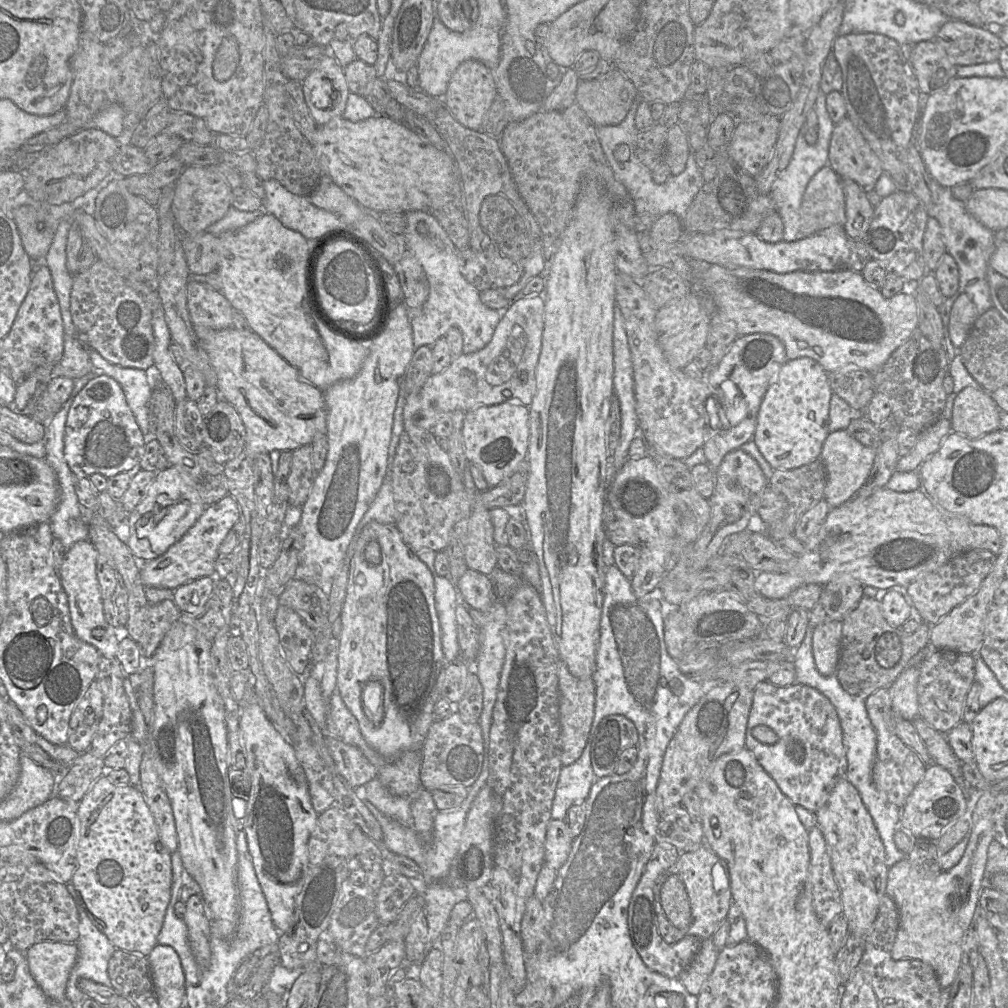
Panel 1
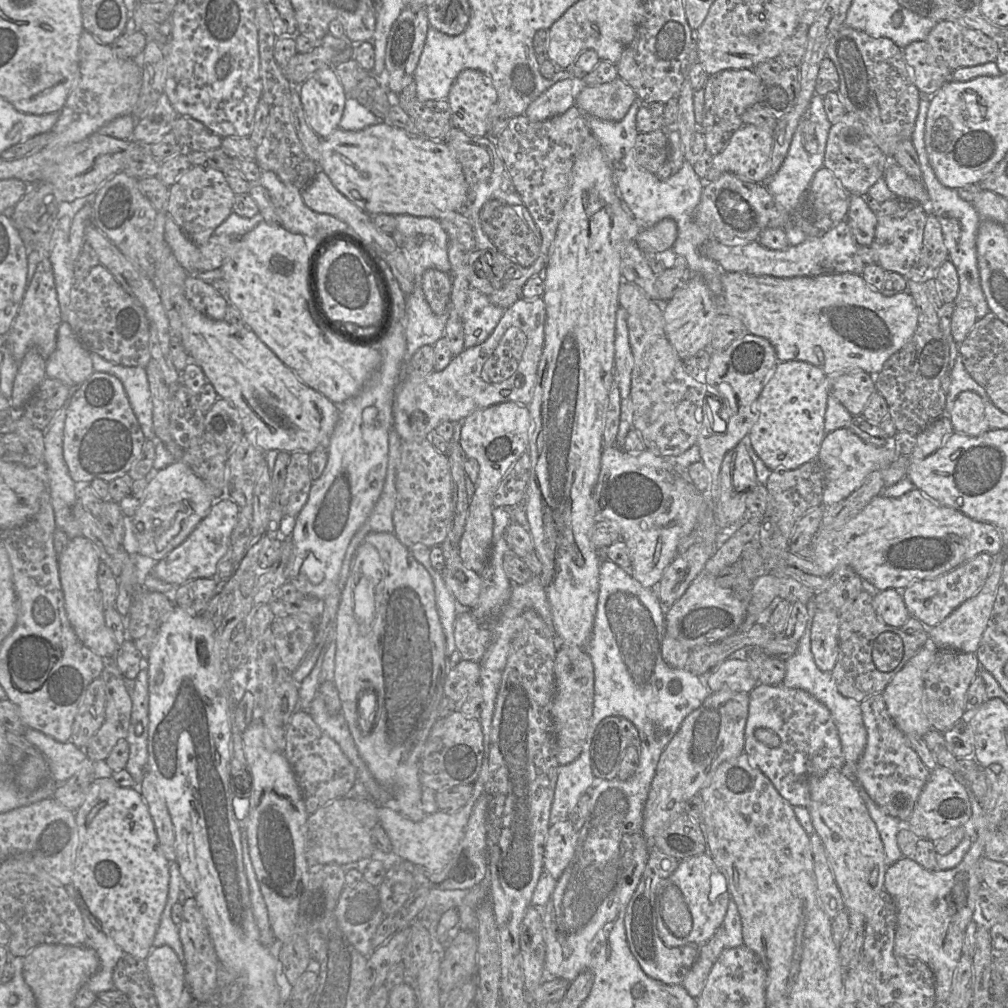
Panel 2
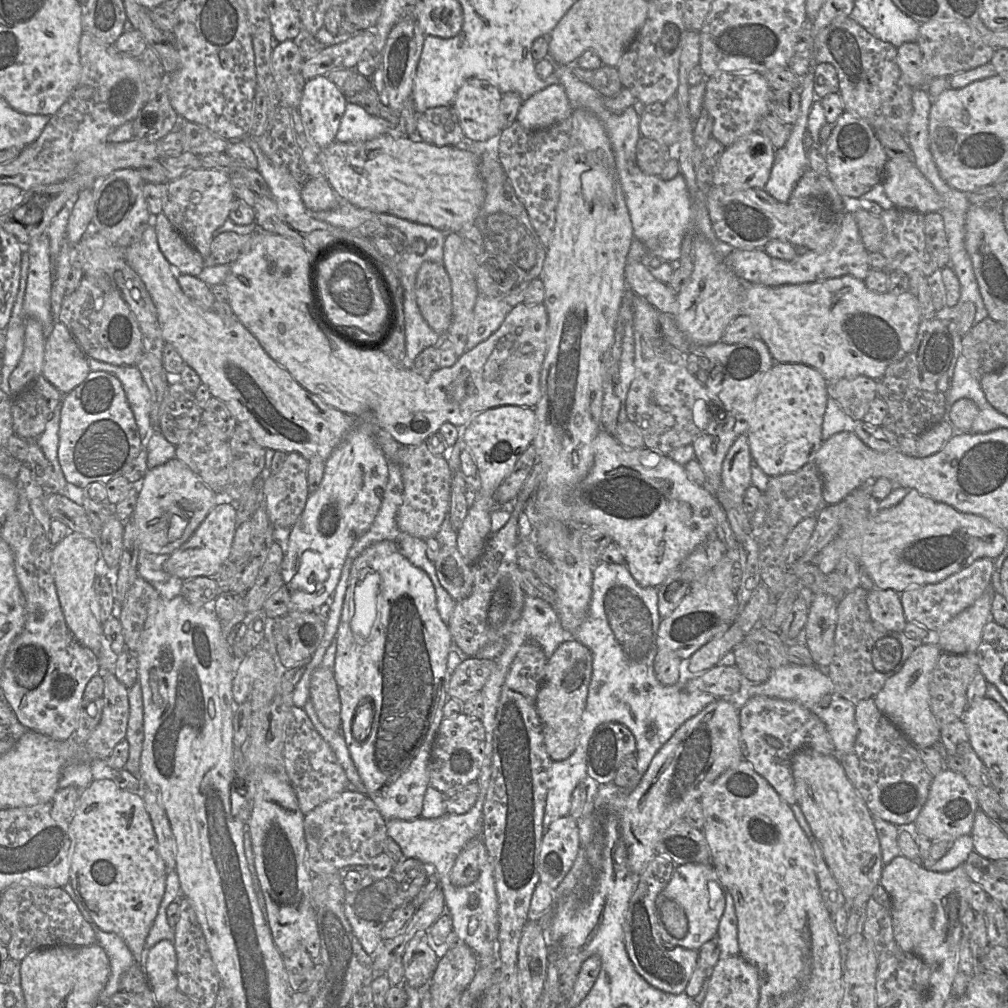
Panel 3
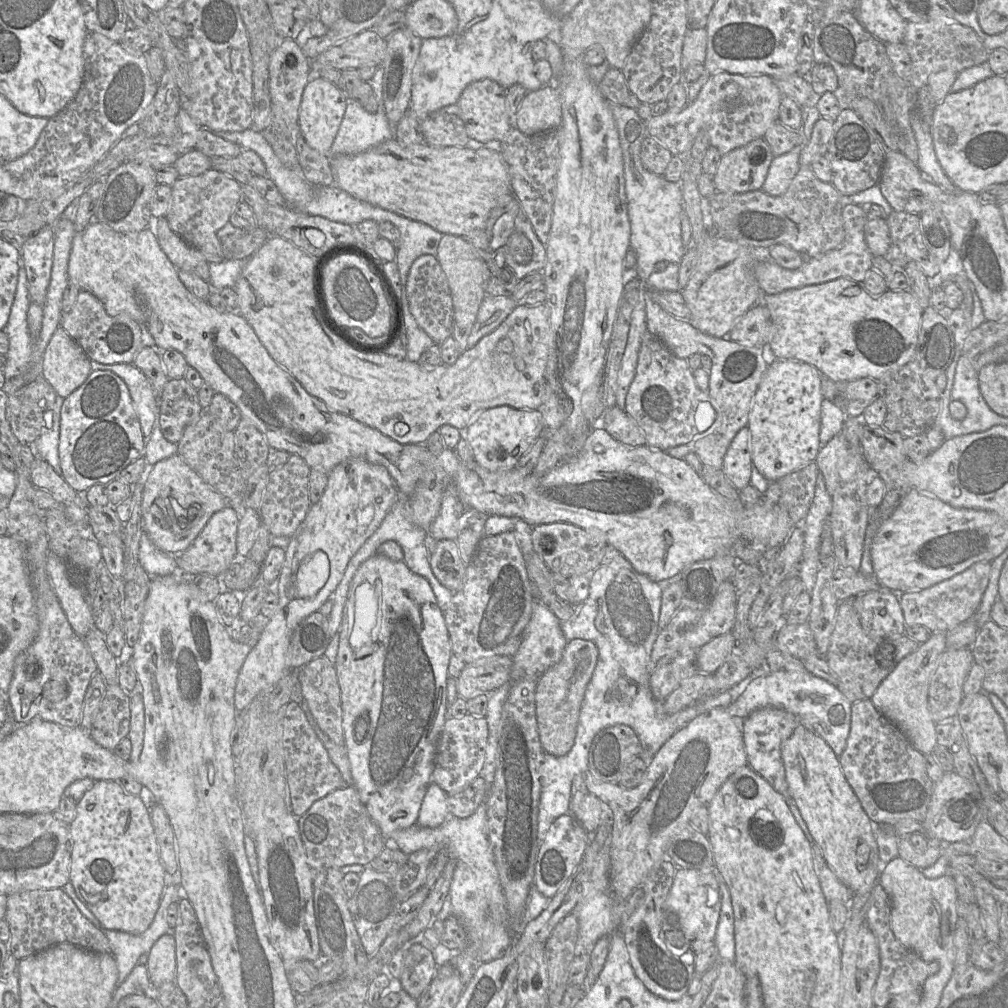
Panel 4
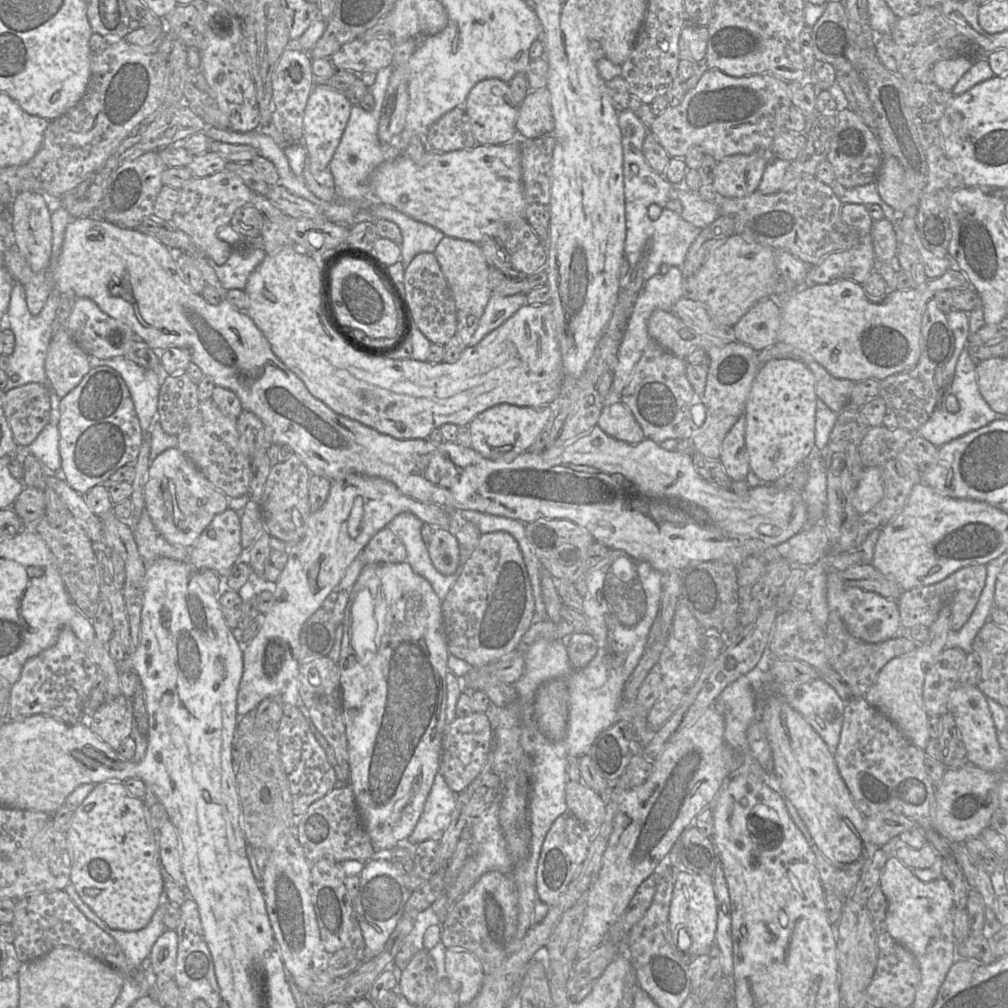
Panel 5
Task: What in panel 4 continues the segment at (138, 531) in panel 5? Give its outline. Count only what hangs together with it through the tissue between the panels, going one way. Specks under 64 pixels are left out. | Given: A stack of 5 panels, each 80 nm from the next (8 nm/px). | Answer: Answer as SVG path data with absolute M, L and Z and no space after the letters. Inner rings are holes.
M145 533L140 538L139 564L151 577L167 576L178 568L176 554L157 548Z

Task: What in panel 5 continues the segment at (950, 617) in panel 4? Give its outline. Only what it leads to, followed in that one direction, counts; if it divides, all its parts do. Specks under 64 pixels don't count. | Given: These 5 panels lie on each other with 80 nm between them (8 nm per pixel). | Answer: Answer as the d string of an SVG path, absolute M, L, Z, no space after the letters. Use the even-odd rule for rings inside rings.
M975 564L961 568L936 584L903 591L897 600L902 633L906 633L917 625L929 628L937 619L943 605L950 606L952 611L950 629L952 632L959 631L968 621L979 601L985 586L986 576L987 566Z

